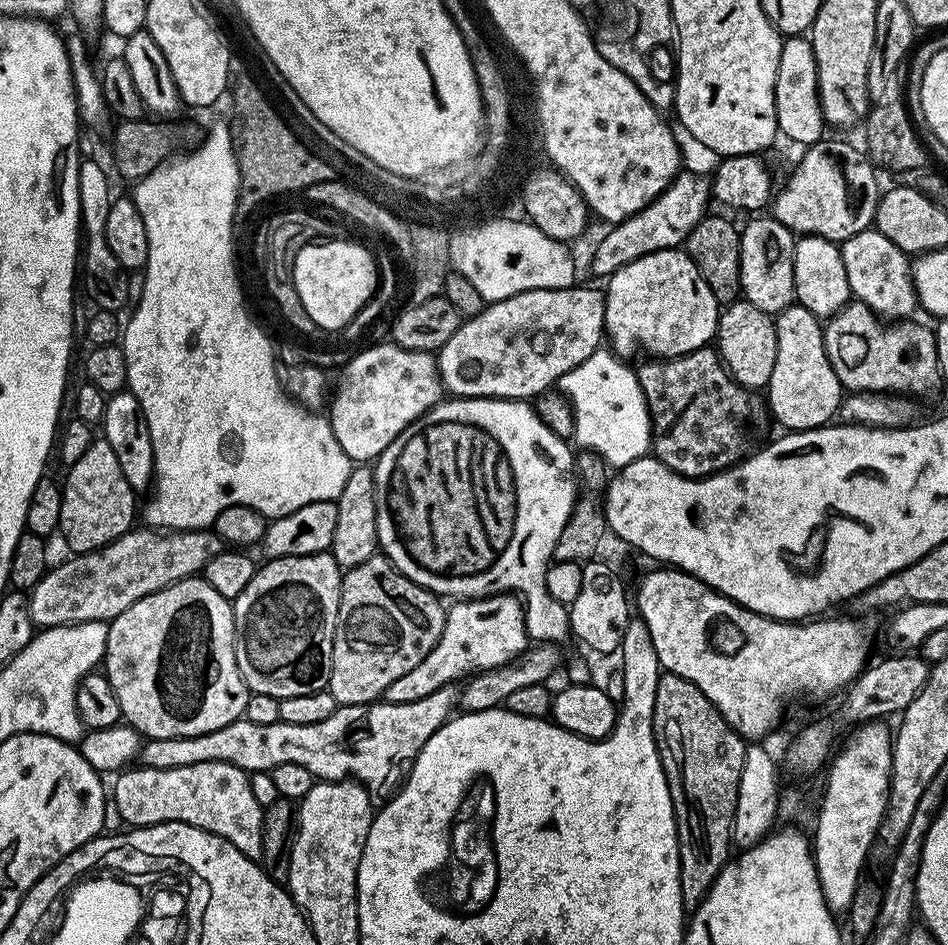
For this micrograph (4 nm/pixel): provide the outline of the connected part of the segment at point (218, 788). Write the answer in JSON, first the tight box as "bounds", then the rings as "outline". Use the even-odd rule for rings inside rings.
{"bounds":[110,762,264,861],"outline":[[[198,762],[194,766],[178,766],[170,770],[132,766],[121,771],[116,778],[116,789],[113,792],[111,789],[110,796],[111,799],[115,800],[118,814],[125,825],[149,828],[151,824],[165,824],[181,820],[184,824],[201,828],[202,831],[215,836],[221,836],[226,842],[233,844],[242,854],[246,854],[246,858],[259,861],[262,854],[264,809],[254,798],[249,773],[245,772],[243,768],[226,762]]]}

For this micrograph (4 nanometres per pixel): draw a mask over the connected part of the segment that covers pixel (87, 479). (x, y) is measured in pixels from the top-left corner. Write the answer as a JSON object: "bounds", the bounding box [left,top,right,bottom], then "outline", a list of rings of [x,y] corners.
{"bounds":[58,438,138,554],"outline":[[[94,438],[82,458],[67,465],[66,472],[68,477],[62,480],[60,490],[62,514],[58,532],[64,535],[71,551],[76,554],[93,552],[127,534],[133,527],[132,519],[138,516],[138,496],[122,475],[122,465],[118,463],[110,442]]]}

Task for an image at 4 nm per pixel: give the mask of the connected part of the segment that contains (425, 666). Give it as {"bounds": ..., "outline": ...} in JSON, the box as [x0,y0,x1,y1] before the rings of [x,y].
{"bounds":[383,594,530,704],"outline":[[[501,594],[499,596],[483,596],[481,600],[456,600],[453,608],[447,609],[444,618],[444,629],[430,654],[410,670],[410,674],[402,674],[402,678],[390,682],[390,686],[384,691],[383,699],[390,704],[405,704],[406,702],[418,702],[426,694],[434,694],[434,690],[451,685],[452,680],[459,676],[467,677],[477,670],[488,668],[501,668],[504,664],[510,664],[521,652],[529,647],[530,639],[524,628],[524,605],[515,595]]]}

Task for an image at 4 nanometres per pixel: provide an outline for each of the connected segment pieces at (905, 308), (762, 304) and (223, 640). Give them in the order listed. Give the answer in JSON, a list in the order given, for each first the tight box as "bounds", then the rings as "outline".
[{"bounds":[840,227,918,318],"outline":[[[875,227],[862,230],[858,234],[854,234],[850,238],[846,238],[840,244],[840,253],[842,254],[842,266],[846,266],[846,278],[850,282],[850,290],[853,297],[857,300],[861,300],[863,304],[872,308],[872,311],[881,318],[908,318],[913,315],[912,311],[917,311],[918,301],[916,299],[916,287],[912,284],[912,265],[910,263],[909,253],[898,250],[898,246],[894,246],[894,242],[890,242],[890,238],[886,238],[886,234],[877,232]]]},{"bounds":[740,214,797,314],"outline":[[[760,214],[740,234],[740,291],[758,310],[778,314],[795,301],[794,246],[797,237],[771,215]]]},{"bounds":[102,578,249,740],"outline":[[[189,578],[179,580],[122,610],[122,614],[115,616],[108,624],[108,651],[102,661],[103,671],[106,673],[110,686],[118,698],[120,715],[129,725],[132,725],[141,735],[149,740],[158,738],[182,738],[183,736],[197,736],[214,730],[222,730],[230,722],[241,719],[246,710],[246,702],[249,698],[247,684],[244,683],[242,674],[238,670],[236,661],[236,627],[234,626],[234,614],[232,613],[233,601],[222,598],[214,586],[210,586],[202,578]]]}]

